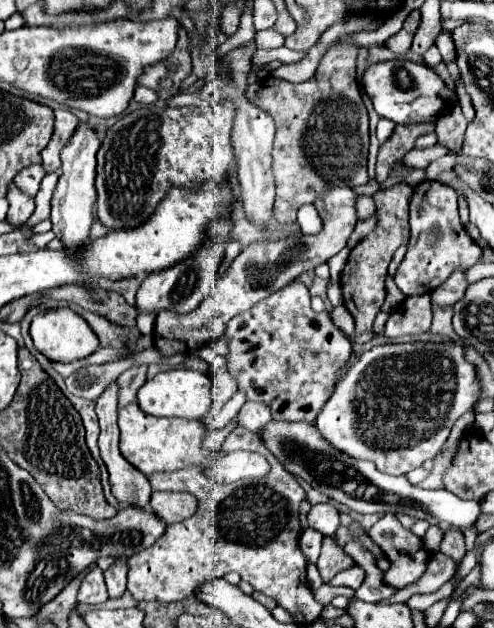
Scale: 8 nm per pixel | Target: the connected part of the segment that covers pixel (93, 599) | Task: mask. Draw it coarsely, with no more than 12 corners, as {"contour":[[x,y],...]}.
{"contour":[[90,569],[78,591],[78,603],[100,605],[108,599],[104,575]]}

